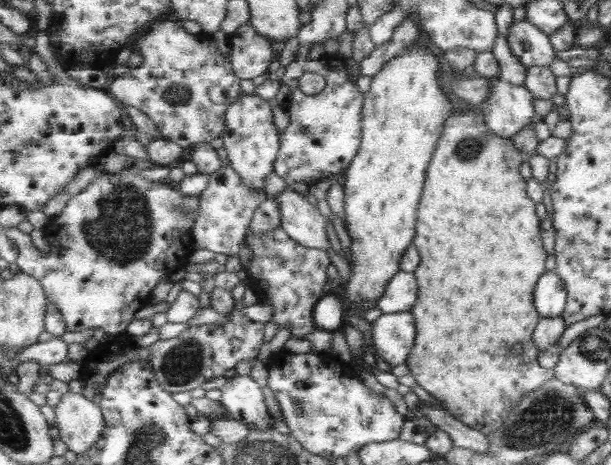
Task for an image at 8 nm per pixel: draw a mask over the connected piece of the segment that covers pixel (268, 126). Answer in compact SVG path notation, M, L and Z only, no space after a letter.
M244 94L227 113L228 130L223 139L229 153L231 167L241 173L244 183L250 188L266 192L266 181L277 171L277 160L281 155L282 132L275 123L275 107L271 100L261 95Z

